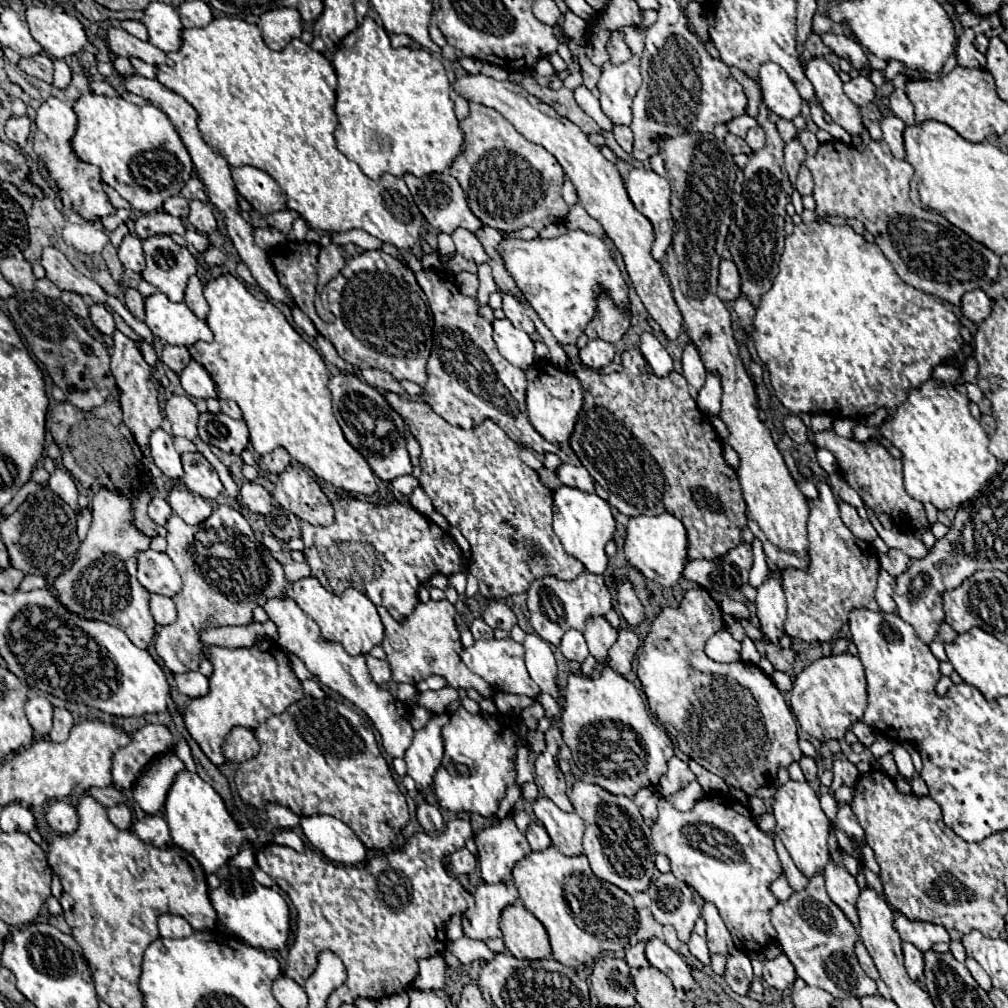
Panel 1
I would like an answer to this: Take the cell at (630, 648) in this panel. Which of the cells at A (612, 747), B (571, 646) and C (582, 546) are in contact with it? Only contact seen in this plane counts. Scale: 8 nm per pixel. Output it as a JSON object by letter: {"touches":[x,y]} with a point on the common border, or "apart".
{"A":{"touches":[614,670]},"B":"apart","C":"apart"}

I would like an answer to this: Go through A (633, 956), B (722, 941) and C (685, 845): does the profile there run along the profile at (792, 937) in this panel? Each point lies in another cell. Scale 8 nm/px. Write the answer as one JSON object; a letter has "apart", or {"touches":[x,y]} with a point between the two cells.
{"A":"apart","B":"apart","C":{"touches":[772,922]}}

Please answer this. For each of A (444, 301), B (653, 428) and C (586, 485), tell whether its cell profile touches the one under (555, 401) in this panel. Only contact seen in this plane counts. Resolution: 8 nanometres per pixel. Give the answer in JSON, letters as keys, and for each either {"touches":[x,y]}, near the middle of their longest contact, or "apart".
{"A":{"touches":[528,416]},"B":{"touches":[580,406]},"C":"apart"}

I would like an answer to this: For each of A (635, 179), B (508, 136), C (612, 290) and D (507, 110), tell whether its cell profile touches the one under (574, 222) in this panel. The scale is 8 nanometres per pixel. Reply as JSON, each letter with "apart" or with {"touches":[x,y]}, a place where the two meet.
{"A":"apart","B":{"touches":[567,214]},"C":{"touches":[587,232]},"D":{"touches":[592,217]}}

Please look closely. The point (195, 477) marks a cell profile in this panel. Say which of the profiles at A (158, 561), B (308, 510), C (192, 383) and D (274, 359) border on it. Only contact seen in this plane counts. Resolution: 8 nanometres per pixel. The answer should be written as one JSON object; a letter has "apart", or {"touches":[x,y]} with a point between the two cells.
{"A":"apart","B":"apart","C":"apart","D":"apart"}

